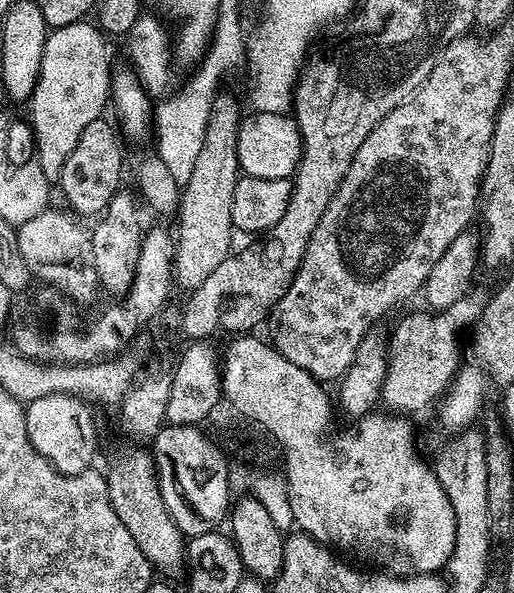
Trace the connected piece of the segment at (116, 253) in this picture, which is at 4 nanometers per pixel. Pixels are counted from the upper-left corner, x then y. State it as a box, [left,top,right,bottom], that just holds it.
[89,189,141,297]

